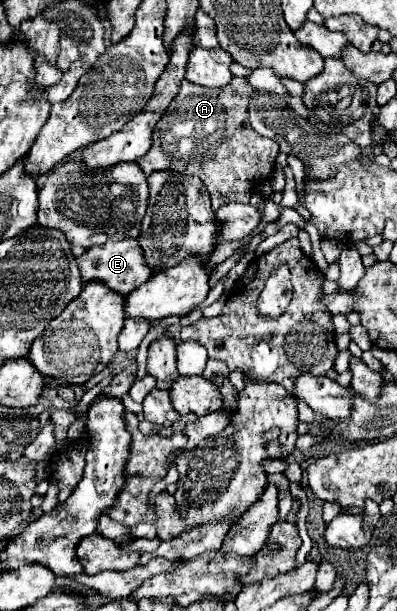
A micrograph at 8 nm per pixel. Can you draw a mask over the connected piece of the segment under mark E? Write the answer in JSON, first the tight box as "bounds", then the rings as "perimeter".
{"bounds":[78,239,152,295],"perimeter":[[[122,239],[116,243],[104,243],[104,247],[90,247],[82,257],[78,257],[78,263],[80,273],[84,275],[84,283],[100,279],[110,289],[122,295],[130,295],[136,287],[140,287],[140,283],[144,283],[152,275],[152,269],[144,263],[144,251],[136,239]]]}

